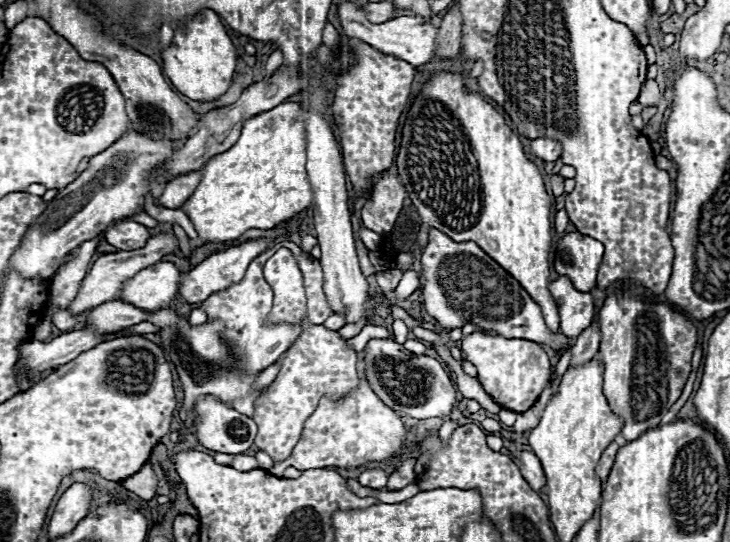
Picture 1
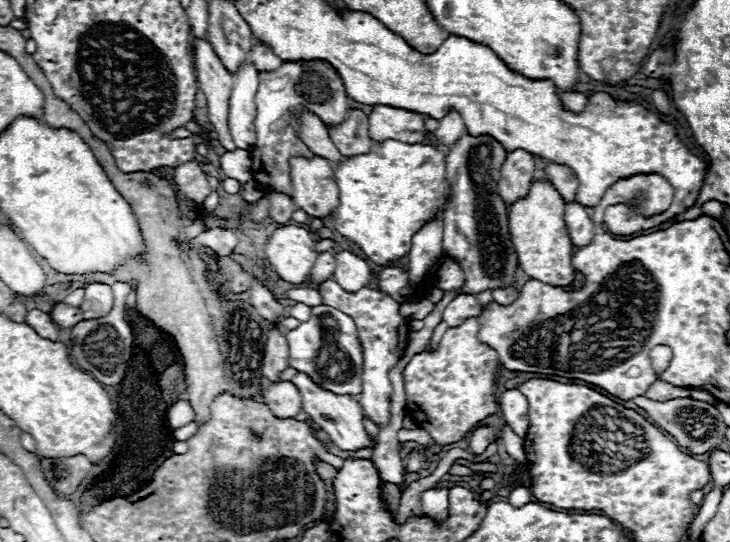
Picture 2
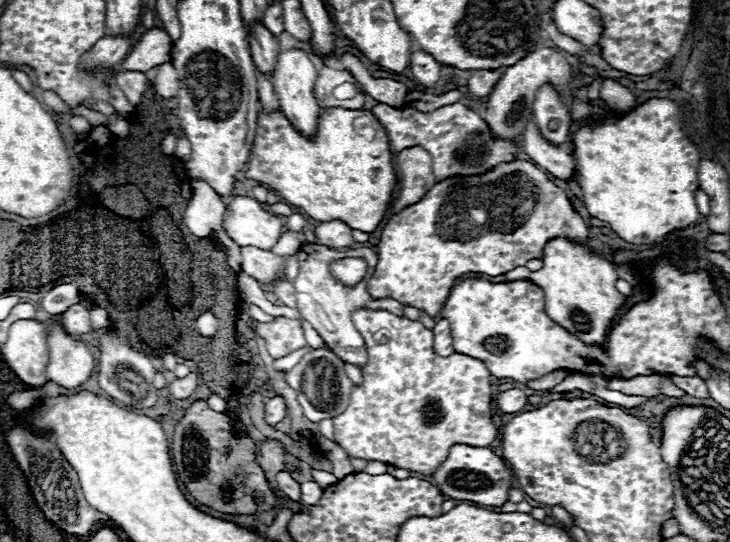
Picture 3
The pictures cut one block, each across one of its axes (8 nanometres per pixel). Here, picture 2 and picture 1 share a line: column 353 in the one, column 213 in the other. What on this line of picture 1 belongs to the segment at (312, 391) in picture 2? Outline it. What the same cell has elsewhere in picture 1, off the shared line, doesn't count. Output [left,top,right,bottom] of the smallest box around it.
[194,394,256,454]

